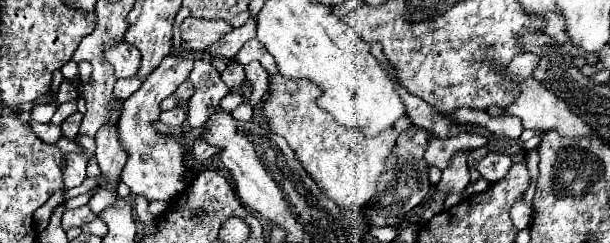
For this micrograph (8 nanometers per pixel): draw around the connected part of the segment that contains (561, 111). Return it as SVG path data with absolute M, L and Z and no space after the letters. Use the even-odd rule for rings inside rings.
M508 74L508 78L512 78L514 82L518 82L520 86L520 96L506 108L506 114L512 114L512 116L518 116L524 124L524 128L528 130L542 130L542 132L550 132L550 130L556 130L558 134L562 136L570 136L570 138L578 138L578 136L592 136L592 128L582 120L578 118L570 108L568 104L554 96L550 90L546 90L538 80L518 80L514 78L512 74Z

